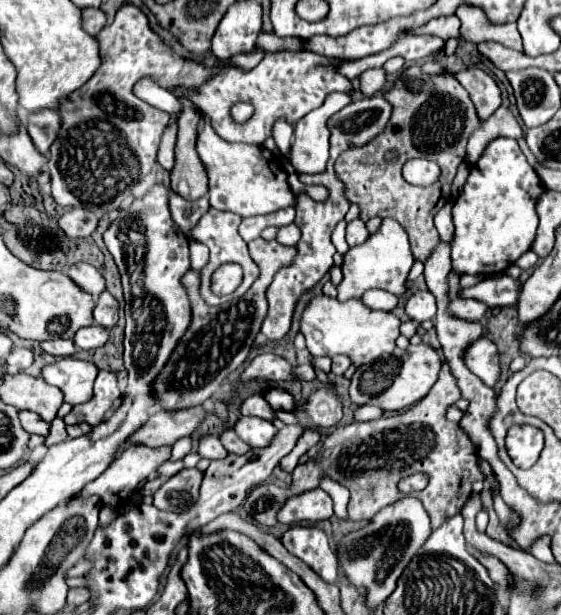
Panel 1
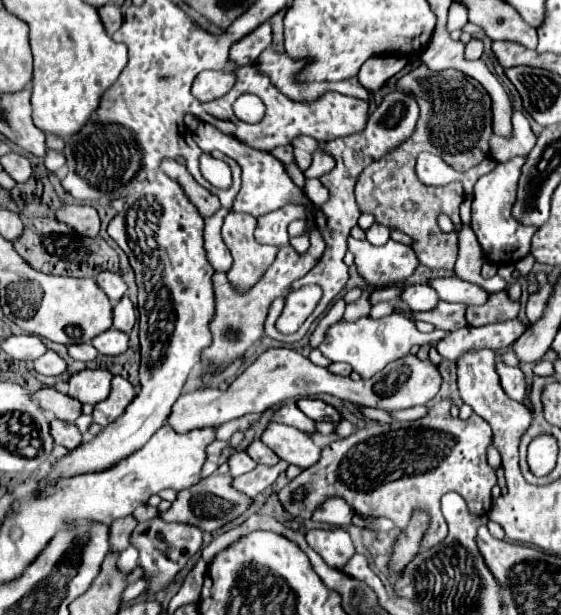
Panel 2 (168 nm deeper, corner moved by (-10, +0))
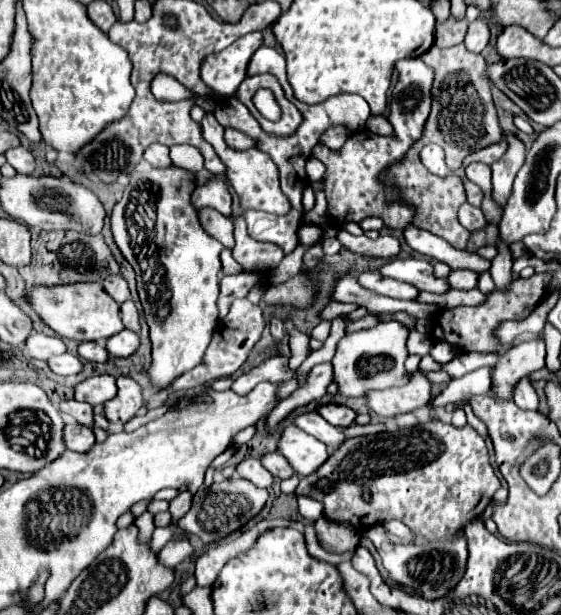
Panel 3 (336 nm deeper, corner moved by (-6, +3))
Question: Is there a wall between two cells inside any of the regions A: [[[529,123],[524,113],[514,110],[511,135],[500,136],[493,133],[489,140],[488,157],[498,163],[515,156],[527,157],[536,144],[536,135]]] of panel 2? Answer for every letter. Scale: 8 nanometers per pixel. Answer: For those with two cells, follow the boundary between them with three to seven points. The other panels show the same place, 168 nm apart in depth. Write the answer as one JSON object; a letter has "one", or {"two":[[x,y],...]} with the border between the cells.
{"A":"one"}

